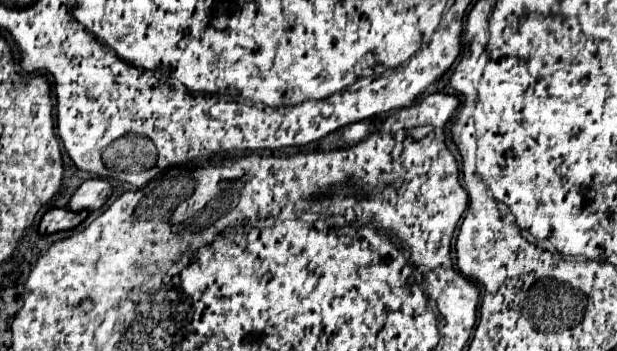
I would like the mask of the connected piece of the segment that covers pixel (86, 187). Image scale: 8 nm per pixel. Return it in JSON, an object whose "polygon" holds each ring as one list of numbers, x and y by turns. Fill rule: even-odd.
{"polygon":[[103,177,87,179,71,197,69,209,81,211,81,209,99,209,107,197,111,195,111,185]]}

